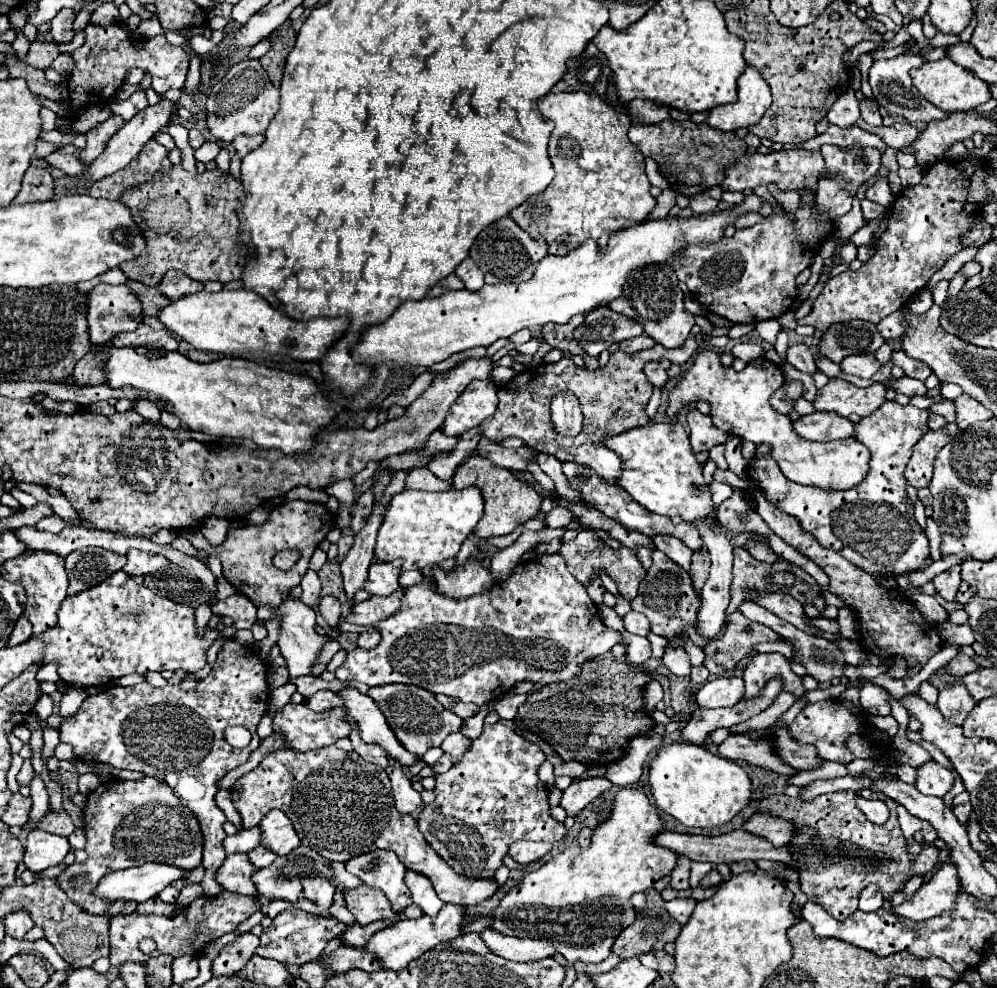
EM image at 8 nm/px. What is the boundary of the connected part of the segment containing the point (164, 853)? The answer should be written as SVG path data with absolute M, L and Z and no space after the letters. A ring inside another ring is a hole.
M143 778L137 782L129 780L109 780L103 782L95 792L87 796L85 808L85 838L87 838L87 852L89 858L81 864L71 864L65 868L55 880L59 882L61 890L85 912L89 914L107 914L111 902L101 900L99 896L93 896L93 888L99 884L99 880L111 872L115 872L115 864L111 862L171 862L175 866L181 866L183 870L193 870L201 864L201 852L203 852L203 834L199 830L199 824L195 816L181 806L179 798L173 794L173 790L155 778ZM167 848L175 848L173 856L169 856ZM87 874L89 882L81 890L73 890L69 884L69 878Z

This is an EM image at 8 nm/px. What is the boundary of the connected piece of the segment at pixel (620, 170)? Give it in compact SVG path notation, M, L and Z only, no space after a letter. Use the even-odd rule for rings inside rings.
M549 92L539 100L543 116L555 122L555 130L549 140L549 158L555 168L555 178L545 192L527 198L521 206L511 210L511 218L527 232L543 236L549 244L549 254L569 254L579 248L587 238L593 238L599 248L607 246L609 234L627 228L635 222L643 222L655 208L655 198L649 194L651 182L645 174L645 158L641 150L627 138L631 118L625 112L613 110L599 96L587 92Z

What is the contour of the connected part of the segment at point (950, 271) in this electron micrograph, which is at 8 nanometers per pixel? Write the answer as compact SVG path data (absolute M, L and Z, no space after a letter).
M964 248L953 257L951 257L945 265L938 270L930 279L924 290L931 292L932 288L941 280L950 281L955 273L967 262L974 260L978 248Z

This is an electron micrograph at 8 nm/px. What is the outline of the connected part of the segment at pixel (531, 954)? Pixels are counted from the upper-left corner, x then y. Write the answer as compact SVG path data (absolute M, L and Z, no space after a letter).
M485 928L481 932L481 940L487 944L487 948L493 954L513 962L533 962L555 954L555 948L549 944L549 940L505 936L505 934L499 934L495 928Z

